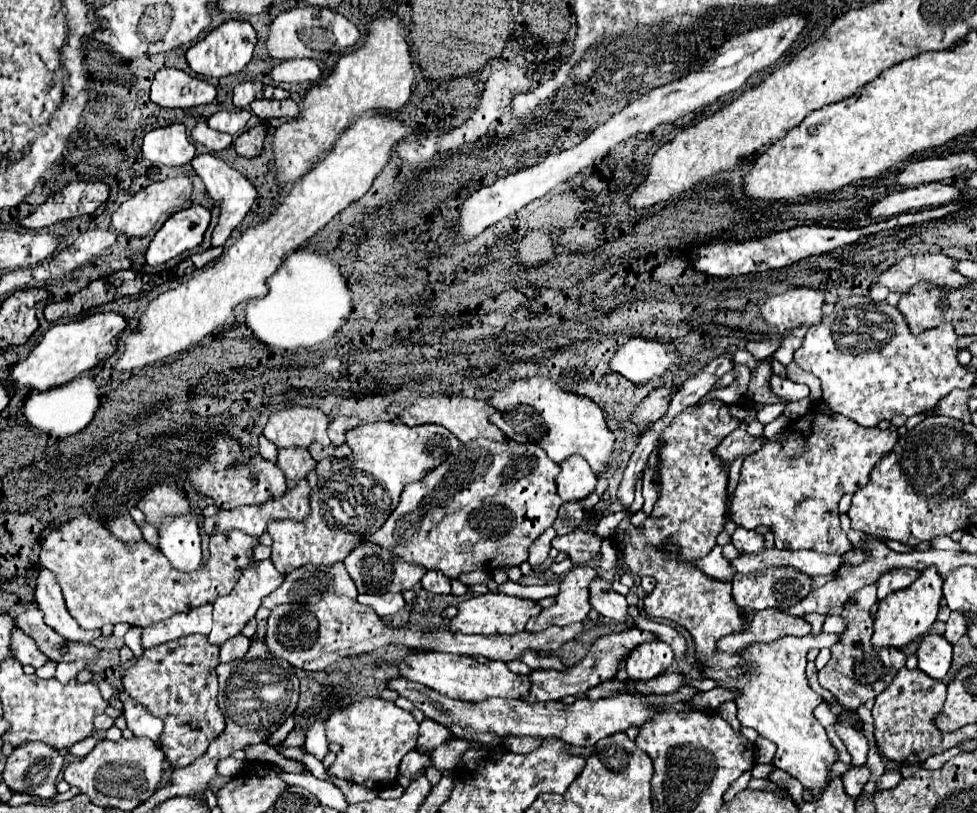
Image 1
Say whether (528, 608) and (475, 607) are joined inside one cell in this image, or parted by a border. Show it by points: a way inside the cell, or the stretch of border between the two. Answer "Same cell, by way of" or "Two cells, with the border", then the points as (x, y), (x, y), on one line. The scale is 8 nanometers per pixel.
Same cell, by way of (513, 614), (503, 619)

